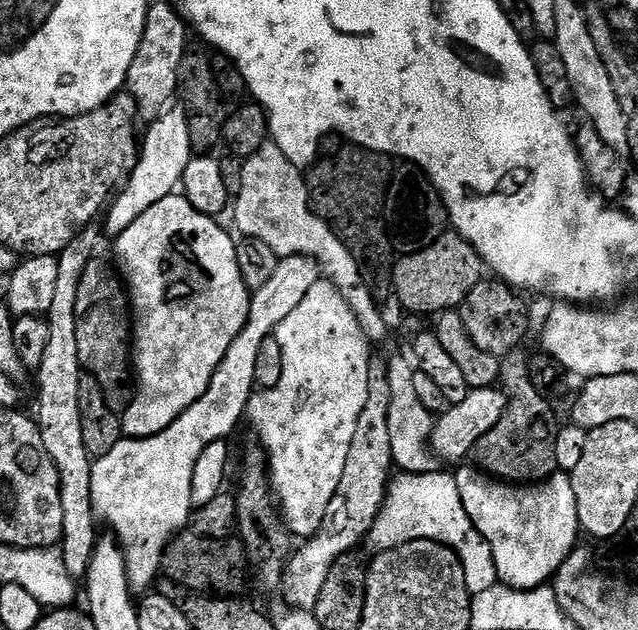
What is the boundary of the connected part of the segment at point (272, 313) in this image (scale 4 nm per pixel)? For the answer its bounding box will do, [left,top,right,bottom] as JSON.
[93,256,319,591]

